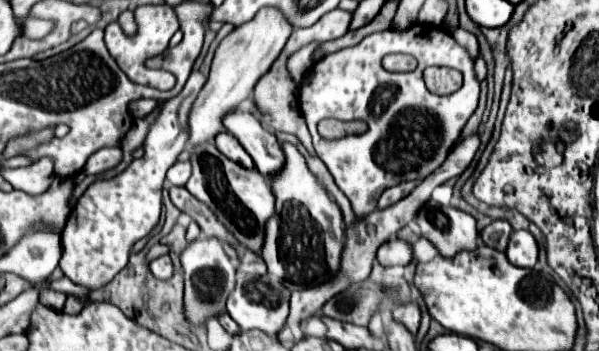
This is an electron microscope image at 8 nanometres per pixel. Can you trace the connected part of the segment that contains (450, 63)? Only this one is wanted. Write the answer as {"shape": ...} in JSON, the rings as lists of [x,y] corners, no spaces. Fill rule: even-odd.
{"shape":[[[414,25],[410,29],[386,29],[366,35],[356,47],[340,49],[326,55],[310,69],[300,83],[298,105],[312,135],[314,149],[332,173],[340,191],[350,199],[356,215],[368,215],[376,209],[376,201],[384,189],[402,181],[424,181],[448,157],[458,141],[462,127],[478,107],[480,81],[474,73],[474,59],[446,29],[430,25]],[[388,53],[408,53],[416,57],[418,67],[412,73],[388,73],[382,67],[382,57]],[[442,65],[458,69],[464,75],[464,85],[452,95],[434,95],[424,85],[424,69]],[[322,119],[364,119],[368,131],[336,141],[326,141],[318,135],[316,125]]]}

